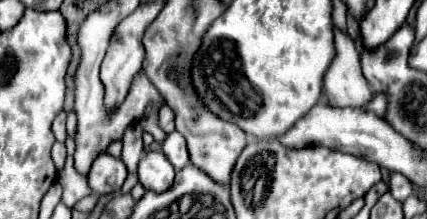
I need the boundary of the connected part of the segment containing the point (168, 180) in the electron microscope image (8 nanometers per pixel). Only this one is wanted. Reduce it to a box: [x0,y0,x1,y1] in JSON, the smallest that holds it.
[139,150,175,192]

